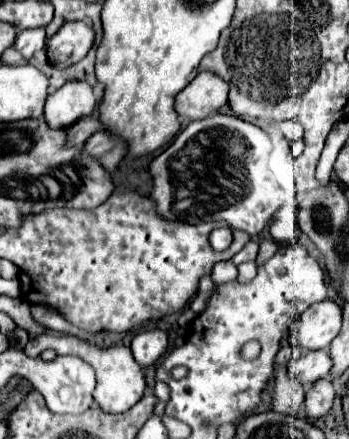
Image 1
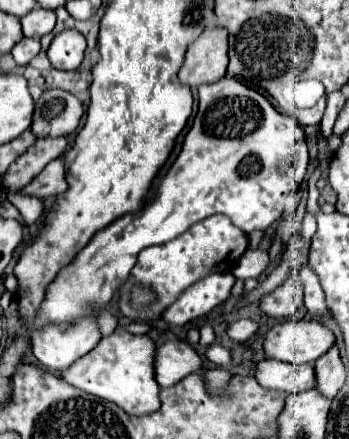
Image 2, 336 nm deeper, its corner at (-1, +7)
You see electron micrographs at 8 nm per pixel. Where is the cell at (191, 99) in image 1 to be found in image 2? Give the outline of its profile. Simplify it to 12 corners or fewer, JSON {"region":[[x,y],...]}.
{"region":[[206,29],[178,73],[188,87],[220,81],[228,35]]}

